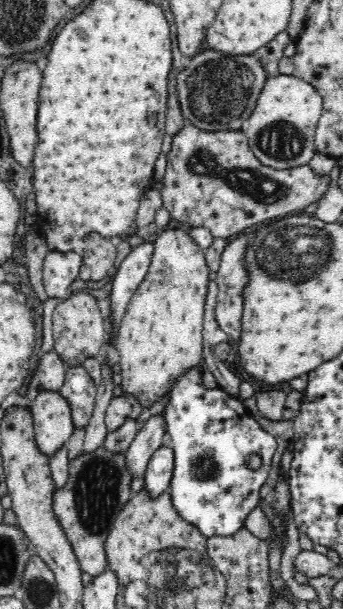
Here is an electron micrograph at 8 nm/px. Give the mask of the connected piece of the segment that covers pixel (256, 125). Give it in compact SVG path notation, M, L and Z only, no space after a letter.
M295 75L267 78L244 127L249 148L265 166L286 170L309 165L317 154L314 143L323 100L316 87Z

